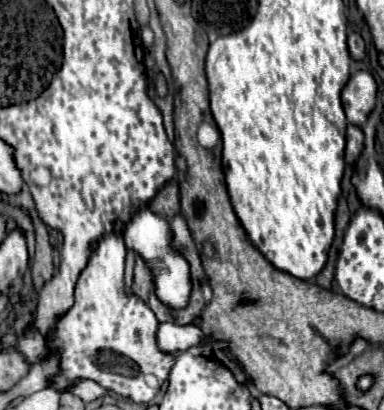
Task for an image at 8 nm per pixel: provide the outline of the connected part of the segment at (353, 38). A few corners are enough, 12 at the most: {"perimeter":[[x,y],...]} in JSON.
{"perimeter":[[348,32],[348,50],[354,60],[364,58],[364,40]]}

